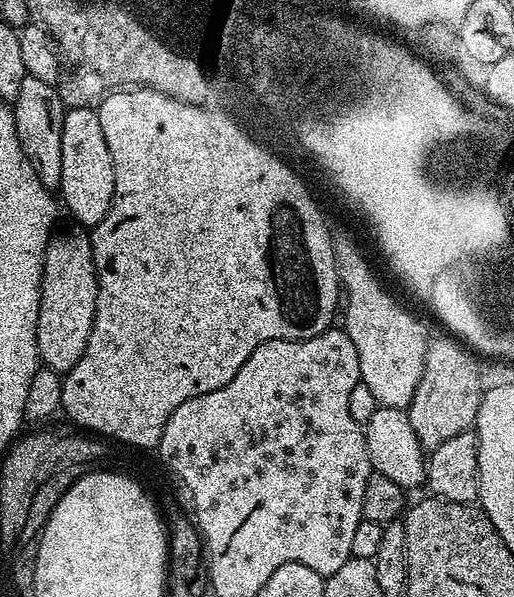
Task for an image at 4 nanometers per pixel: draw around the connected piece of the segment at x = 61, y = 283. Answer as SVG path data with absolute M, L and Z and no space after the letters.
M73 228L55 233L46 245L42 265L42 291L40 312L36 324L36 344L41 365L47 370L71 370L84 356L92 320L96 316L98 277L92 256L90 235L85 229Z

